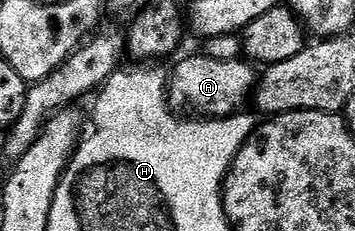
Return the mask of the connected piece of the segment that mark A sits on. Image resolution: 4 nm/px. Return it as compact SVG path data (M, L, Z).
M205 54L187 56L169 76L169 88L192 108L192 113L203 118L234 116L240 111L243 103L257 87L257 72L246 59L240 58L229 62L217 62L217 58L209 58Z

